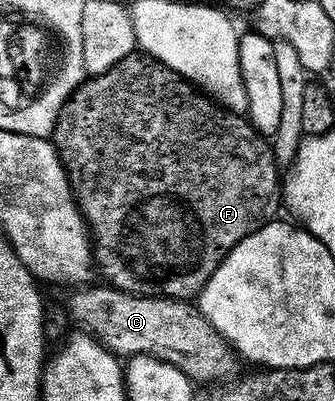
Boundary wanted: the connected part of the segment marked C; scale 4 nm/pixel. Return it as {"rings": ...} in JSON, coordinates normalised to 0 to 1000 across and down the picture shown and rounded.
{"rings":[[[301,711],[284,713],[281,721],[221,718],[206,751],[200,748],[200,778],[245,823],[278,833],[307,865],[346,883],[352,893],[382,895],[436,880],[445,890],[469,890],[478,900],[510,905],[534,925],[546,925],[546,935],[576,955],[669,955],[710,938],[710,883],[696,863],[654,835],[654,825],[630,815],[630,805],[600,783],[585,758],[525,741],[403,741],[394,731],[370,731],[364,721]]]}

